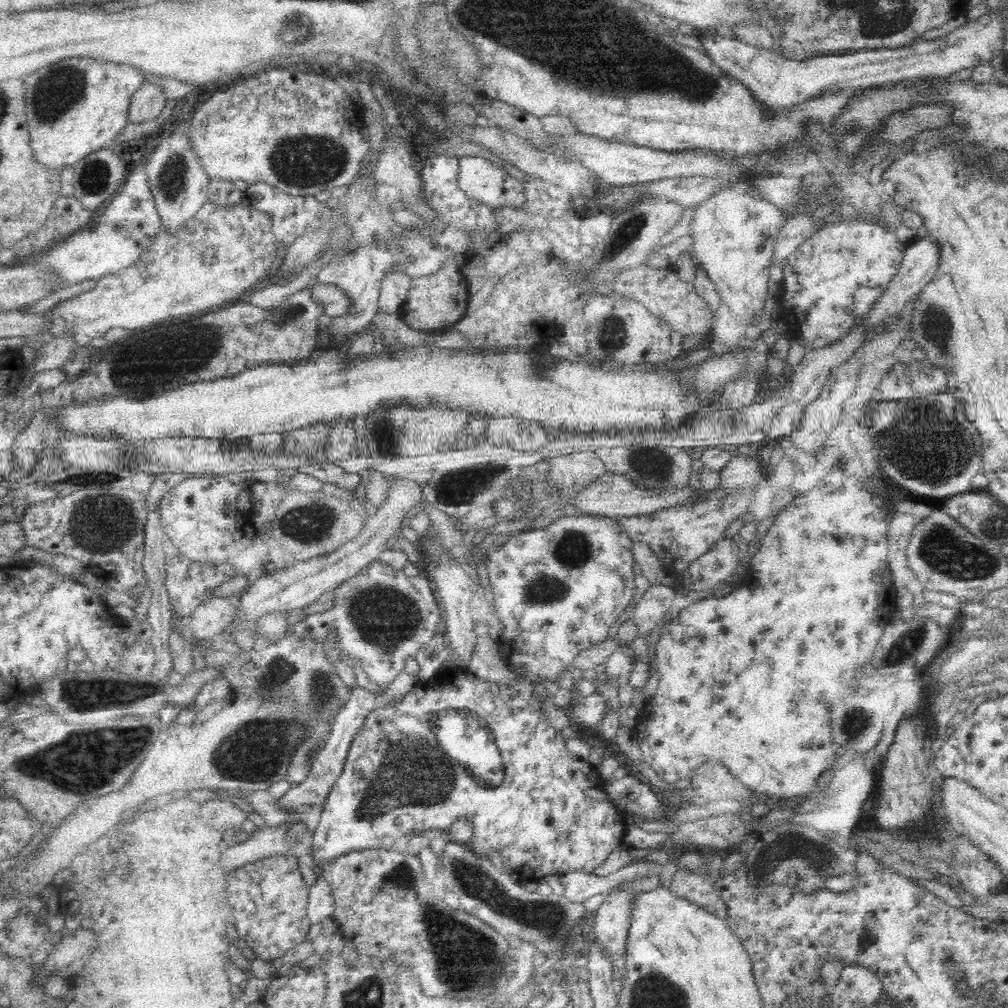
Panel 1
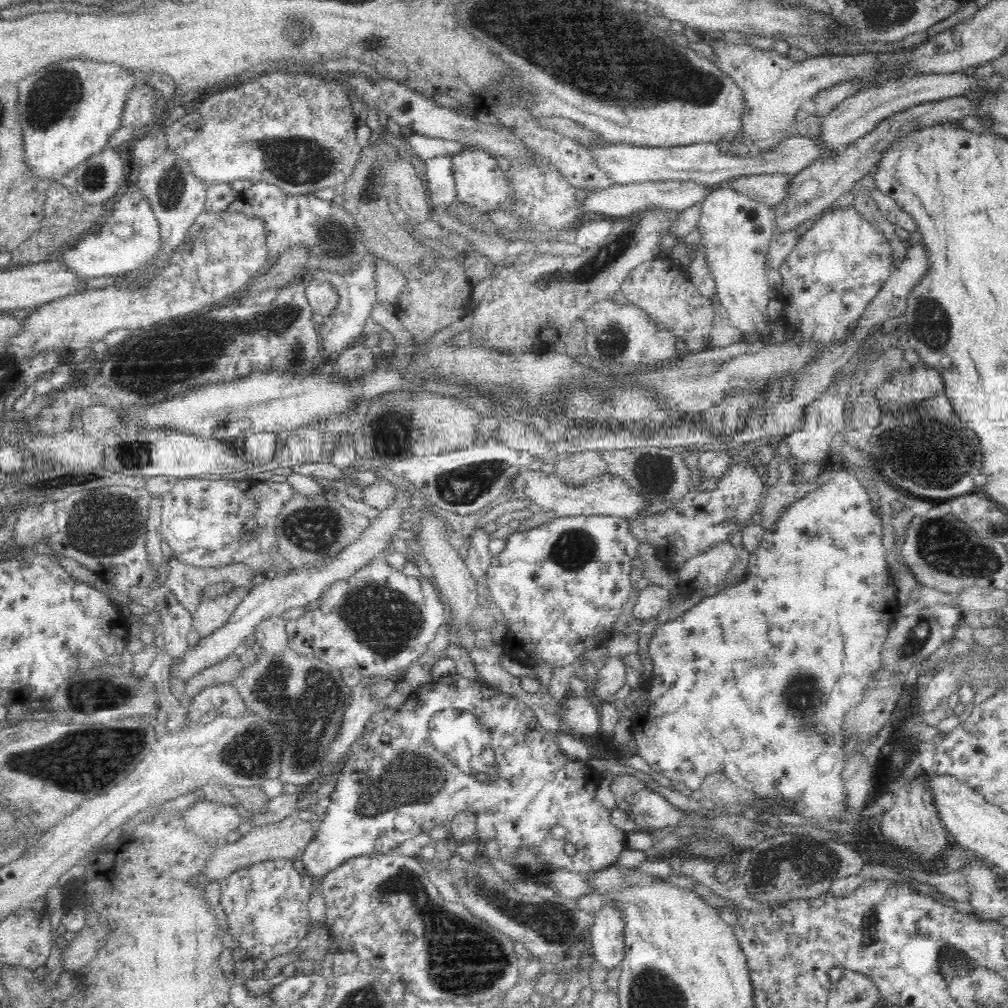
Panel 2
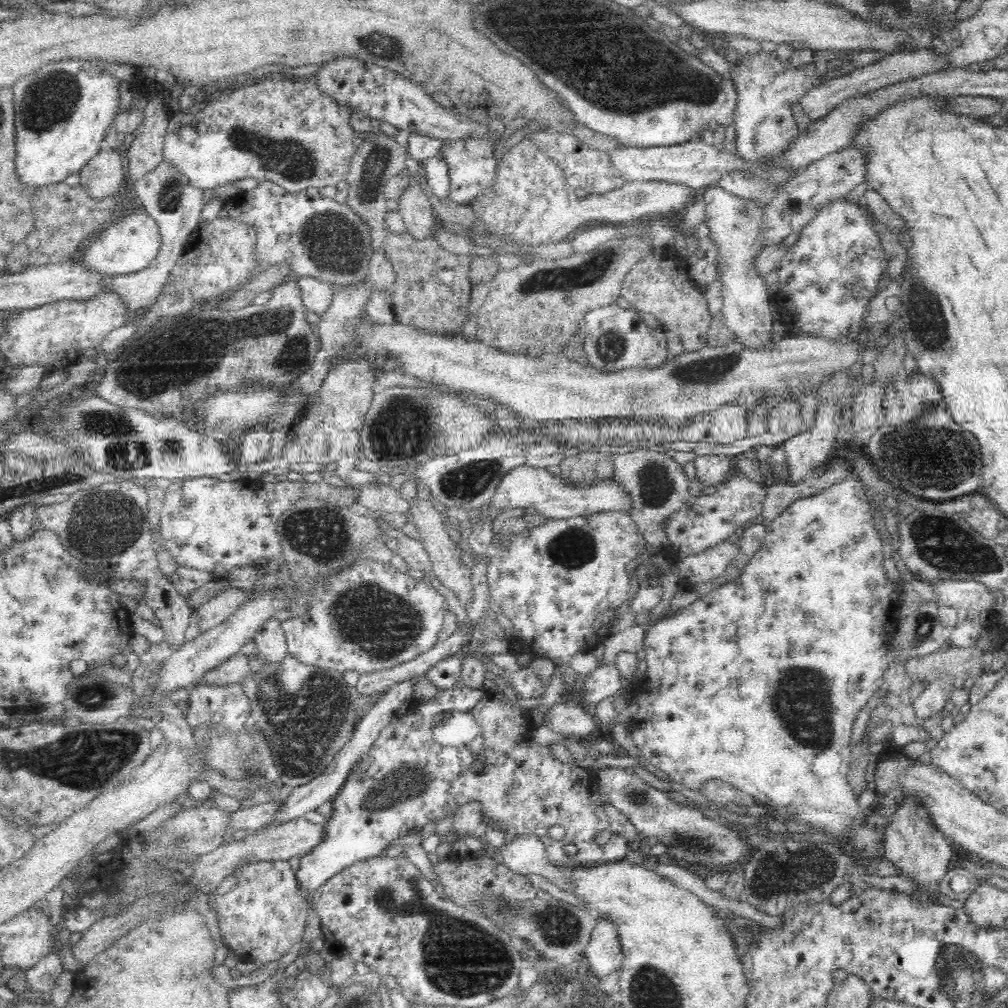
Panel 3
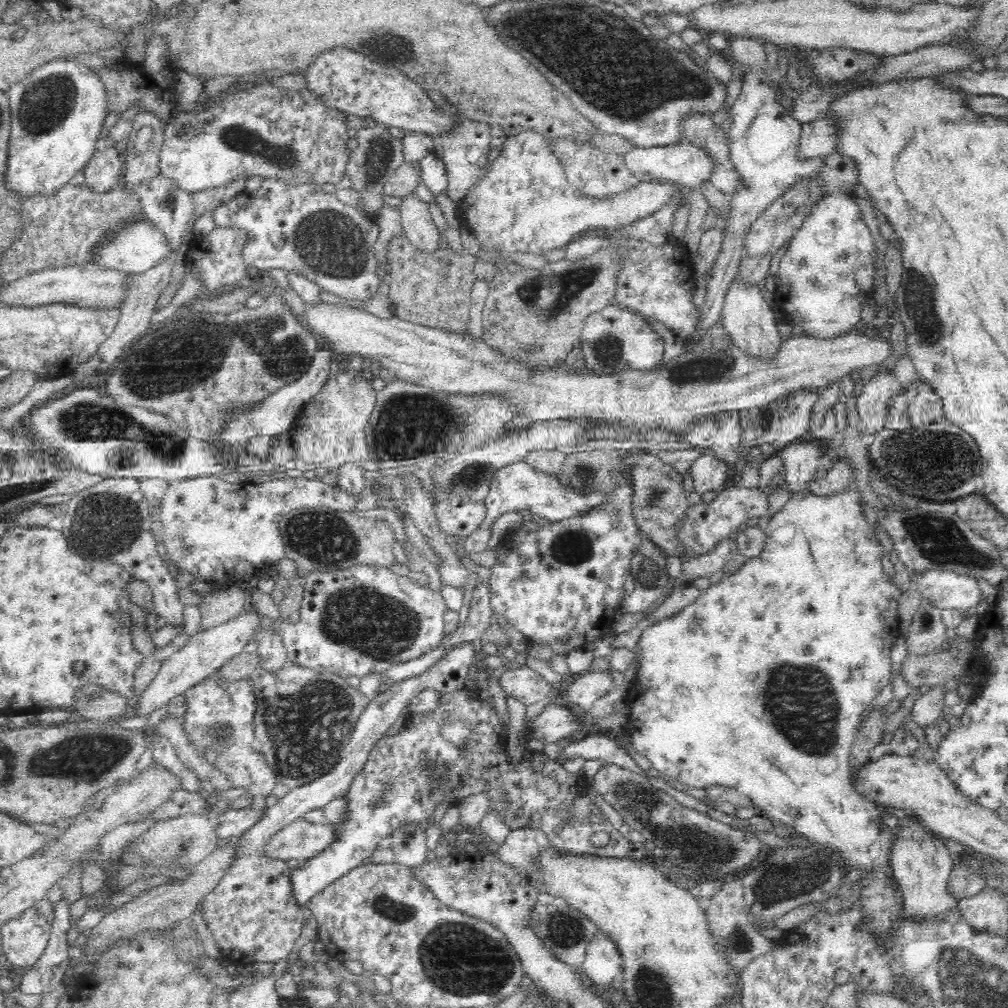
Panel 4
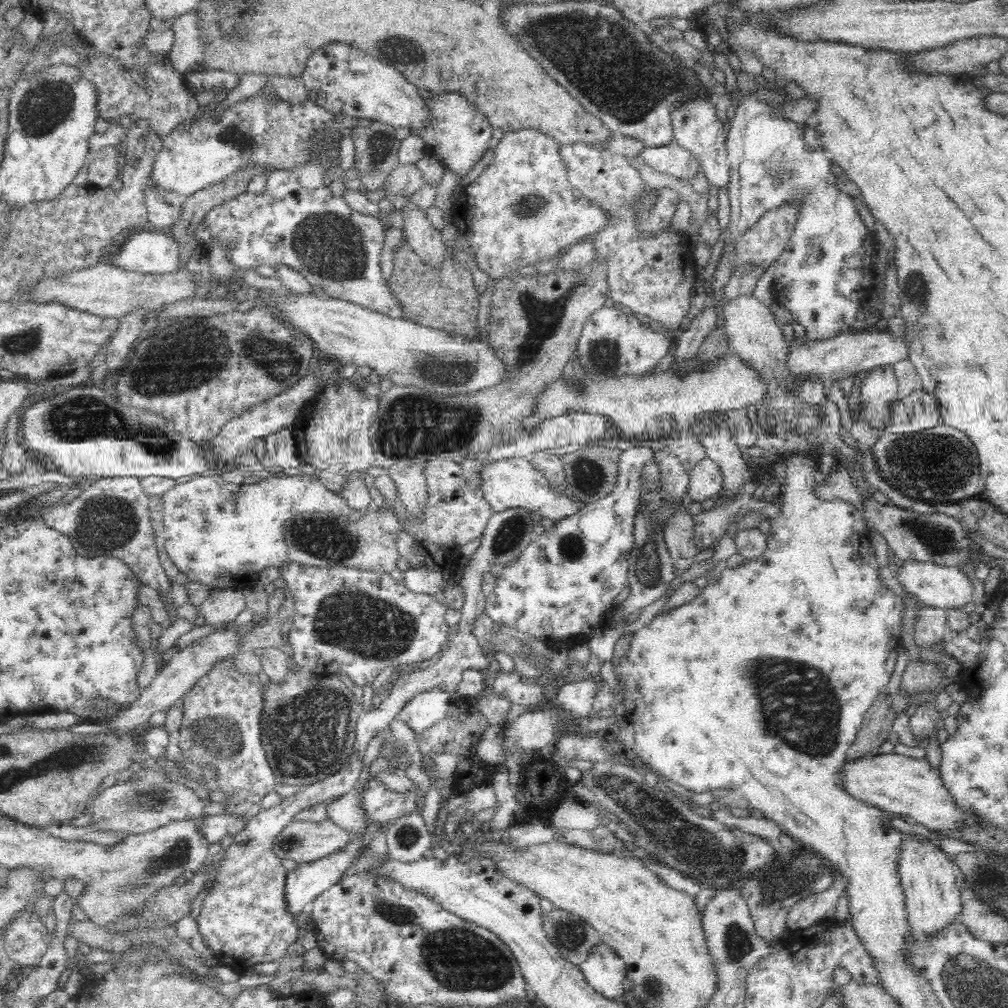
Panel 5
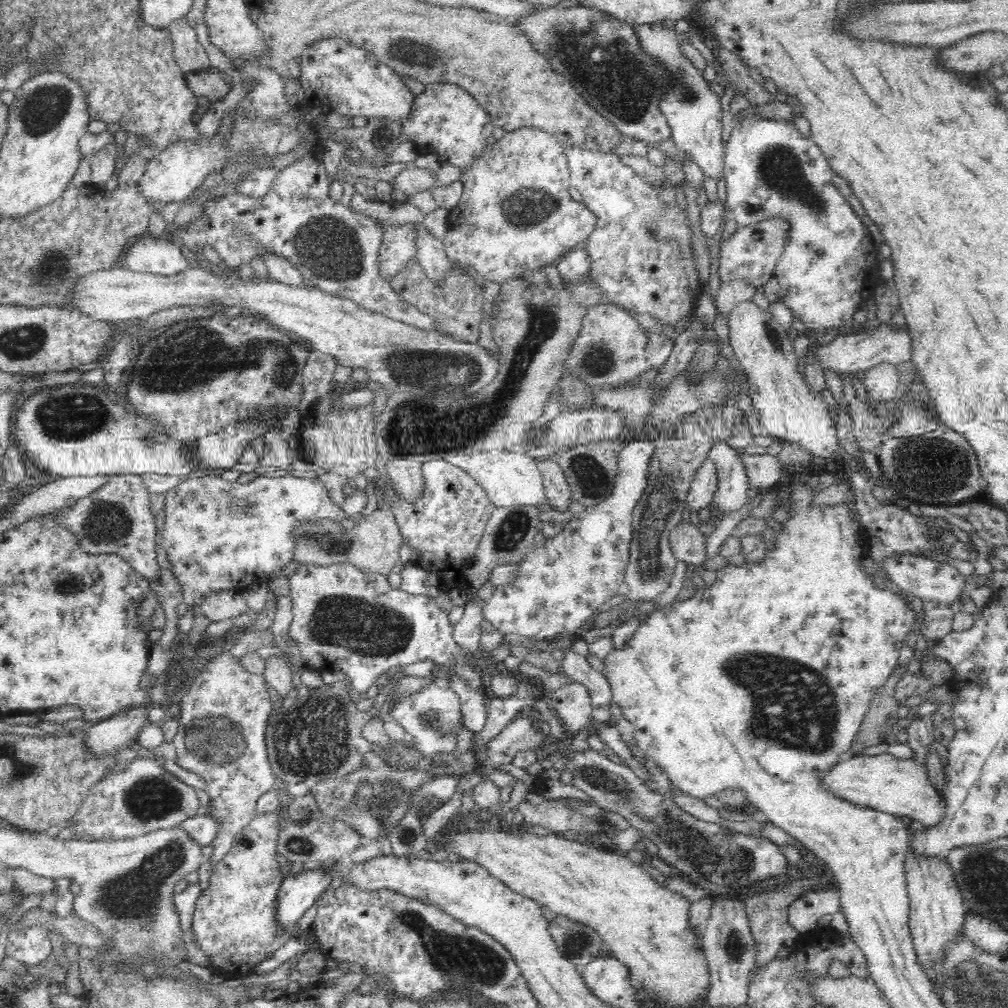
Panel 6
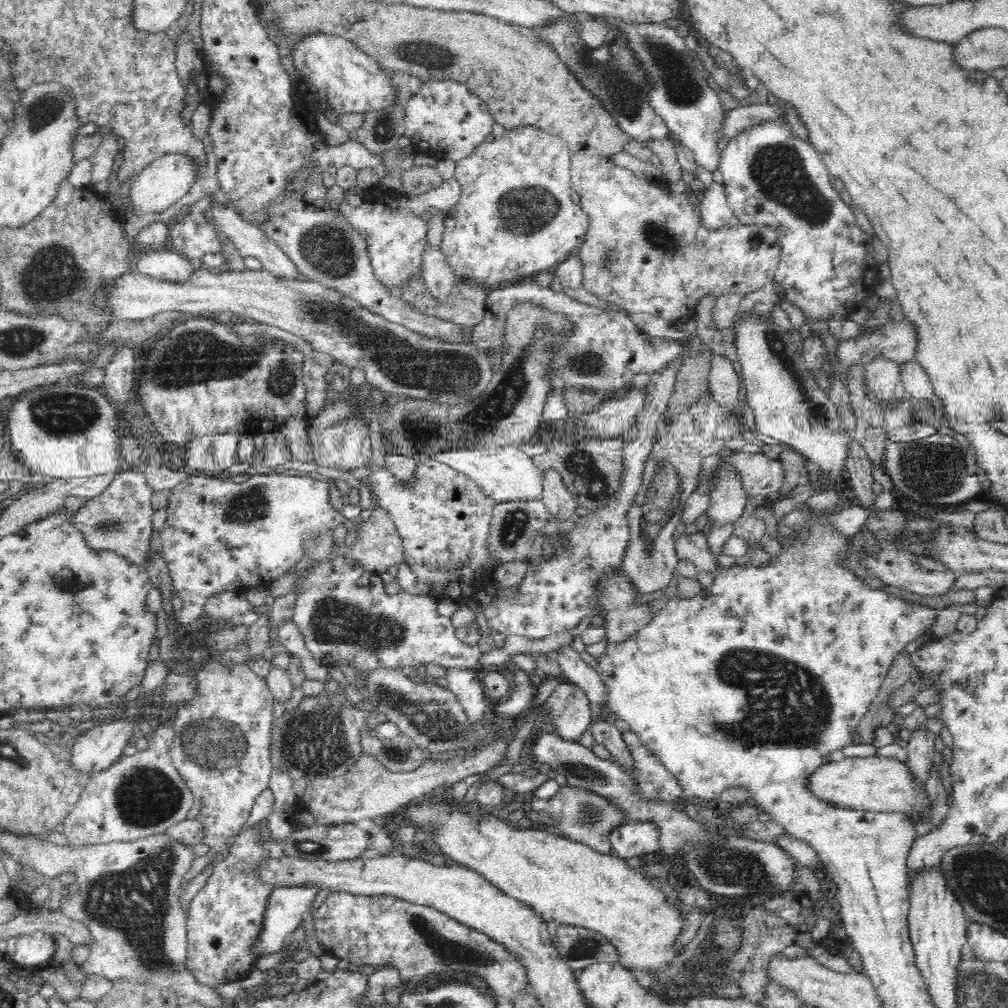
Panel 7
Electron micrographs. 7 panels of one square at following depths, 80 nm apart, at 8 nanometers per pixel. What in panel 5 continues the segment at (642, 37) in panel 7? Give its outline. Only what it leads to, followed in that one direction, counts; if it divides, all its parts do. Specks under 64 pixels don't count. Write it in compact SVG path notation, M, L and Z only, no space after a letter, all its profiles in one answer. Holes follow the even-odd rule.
M694 98L672 112L672 125L674 125L674 143L694 153L702 161L704 175L716 188L726 188L730 184L732 167L728 158L726 132L722 130L721 121L717 118L715 105L712 99Z

